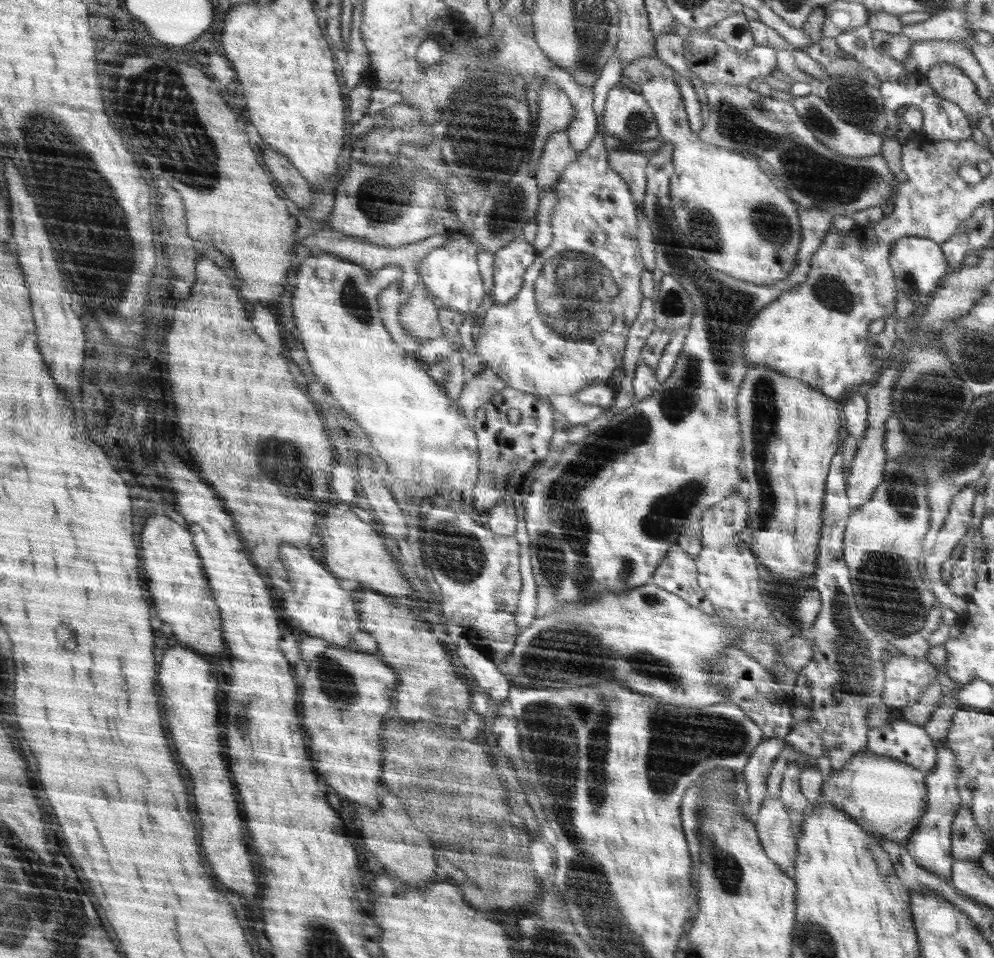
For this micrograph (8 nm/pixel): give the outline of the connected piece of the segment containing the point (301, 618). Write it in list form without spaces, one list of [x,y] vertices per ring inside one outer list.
[[[284,546],[284,562],[288,562],[288,580],[292,586],[292,592],[284,600],[288,616],[292,616],[302,630],[312,636],[320,636],[336,646],[350,646],[352,634],[360,630],[362,622],[356,602],[346,590],[340,588],[338,578],[328,572],[306,546]]]

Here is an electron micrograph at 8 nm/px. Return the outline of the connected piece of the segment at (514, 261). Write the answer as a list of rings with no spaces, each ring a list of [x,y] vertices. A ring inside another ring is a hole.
[[[523,238],[514,239],[494,253],[494,287],[491,290],[494,302],[508,303],[516,297],[522,288],[524,273],[537,253]]]

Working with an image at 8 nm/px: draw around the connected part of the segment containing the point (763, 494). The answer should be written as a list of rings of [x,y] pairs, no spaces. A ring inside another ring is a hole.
[[[755,365],[744,378],[744,390],[736,397],[740,434],[743,435],[743,472],[752,498],[752,546],[755,558],[770,572],[772,580],[798,582],[814,576],[820,530],[824,525],[824,497],[827,496],[828,468],[840,444],[840,410],[836,399],[787,378],[763,365]]]

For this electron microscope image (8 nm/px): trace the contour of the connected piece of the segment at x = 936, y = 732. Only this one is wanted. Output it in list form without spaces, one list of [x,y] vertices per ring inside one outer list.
[[[948,691],[946,697],[940,702],[940,706],[935,709],[931,718],[924,724],[924,730],[934,741],[944,743],[952,722],[954,722],[956,712],[963,707],[966,708],[966,706],[960,705],[960,701]]]

